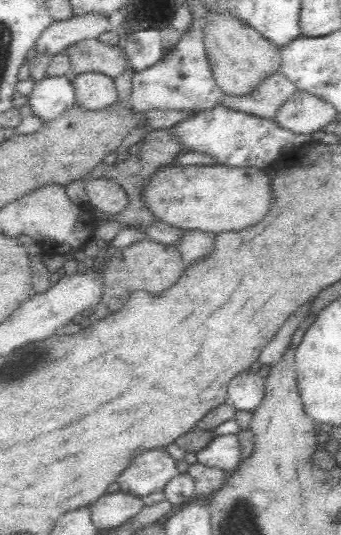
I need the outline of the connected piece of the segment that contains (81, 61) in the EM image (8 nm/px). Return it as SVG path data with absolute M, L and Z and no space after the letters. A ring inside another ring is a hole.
M87 39L61 51L69 57L72 74L100 72L117 78L123 70L130 68L121 45L109 46L101 39Z

